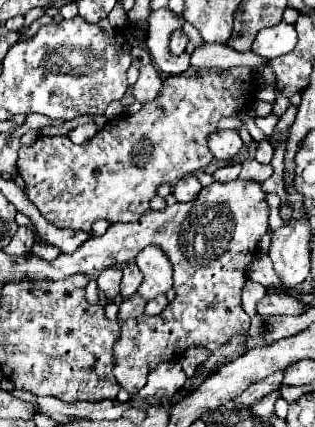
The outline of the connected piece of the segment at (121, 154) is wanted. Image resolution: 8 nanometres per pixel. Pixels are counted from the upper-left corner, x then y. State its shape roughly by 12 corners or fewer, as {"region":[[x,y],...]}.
{"region":[[186,69],[94,139],[18,151],[56,227],[136,221],[214,159],[250,69]]}

